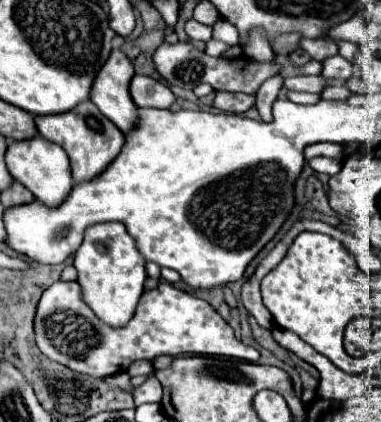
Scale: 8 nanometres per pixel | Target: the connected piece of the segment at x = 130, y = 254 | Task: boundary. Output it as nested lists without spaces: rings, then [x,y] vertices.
[[[97,223],[85,231],[85,239],[75,253],[77,283],[81,285],[81,299],[91,311],[109,327],[123,327],[133,317],[143,293],[145,261],[137,253],[135,241],[121,223]]]

